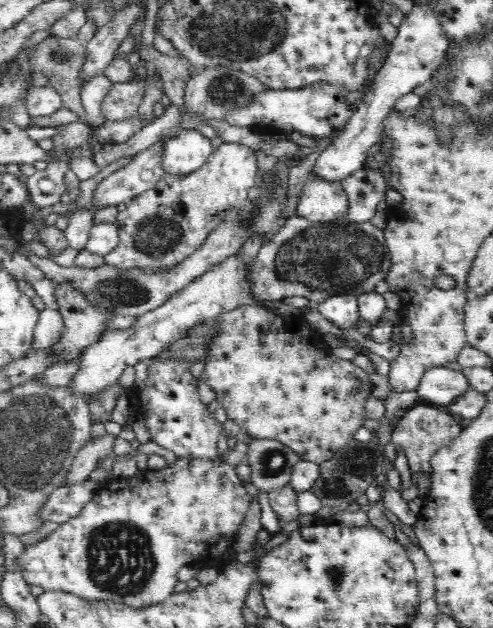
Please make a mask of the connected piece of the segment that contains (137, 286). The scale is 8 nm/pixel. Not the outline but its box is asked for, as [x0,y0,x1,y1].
[29,167,282,316]

